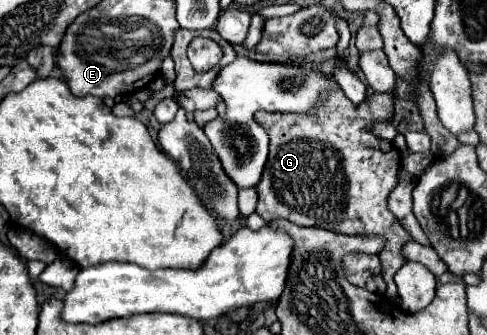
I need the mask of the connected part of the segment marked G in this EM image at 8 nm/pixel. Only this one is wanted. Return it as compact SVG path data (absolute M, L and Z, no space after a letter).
M330 75L333 81L333 91L329 93L329 99L309 115L285 115L285 113L257 113L257 123L267 131L271 139L269 159L263 169L263 179L259 181L259 203L257 203L257 215L261 215L265 221L271 219L287 219L303 227L321 227L345 235L377 235L385 237L385 247L379 253L381 267L383 267L383 279L387 283L385 295L389 299L397 297L397 289L393 283L393 275L405 265L405 259L401 257L401 247L411 239L411 235L401 227L401 223L393 217L393 213L387 209L387 195L389 189L397 183L397 169L399 169L399 151L391 141L385 141L381 137L375 137L367 131L367 125L371 121L387 121L393 115L393 95L391 93L374 93L365 103L353 105L343 95L341 87Z

